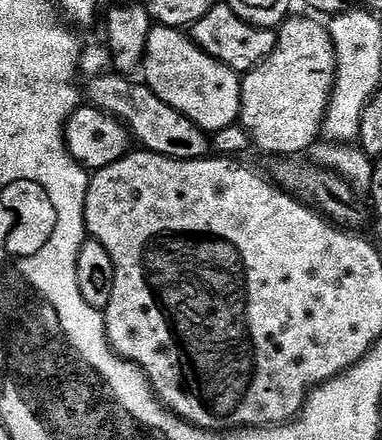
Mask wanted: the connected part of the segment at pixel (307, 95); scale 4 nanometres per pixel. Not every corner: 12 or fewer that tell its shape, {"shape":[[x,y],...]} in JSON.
{"shape":[[289,16],[243,74],[238,125],[292,157],[321,136],[335,75],[327,28]]}

